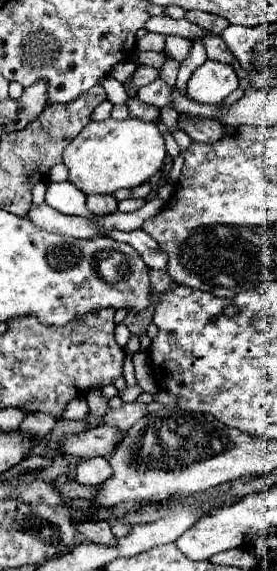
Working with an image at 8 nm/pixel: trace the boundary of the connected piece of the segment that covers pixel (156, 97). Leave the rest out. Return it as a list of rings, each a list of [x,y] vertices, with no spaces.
[[[155,79],[153,83],[145,85],[139,89],[137,99],[149,105],[155,105],[159,109],[163,107],[173,107],[173,99],[171,99],[171,87],[163,81],[163,79]]]

